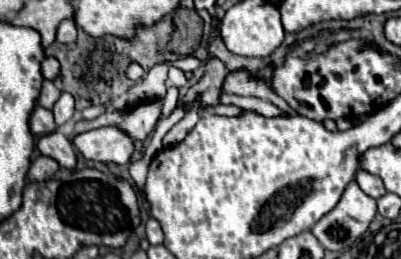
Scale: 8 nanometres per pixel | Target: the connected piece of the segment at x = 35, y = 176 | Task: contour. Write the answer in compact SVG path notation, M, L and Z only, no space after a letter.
M37 157L29 169L29 181L47 181L59 171L59 163L51 157Z

